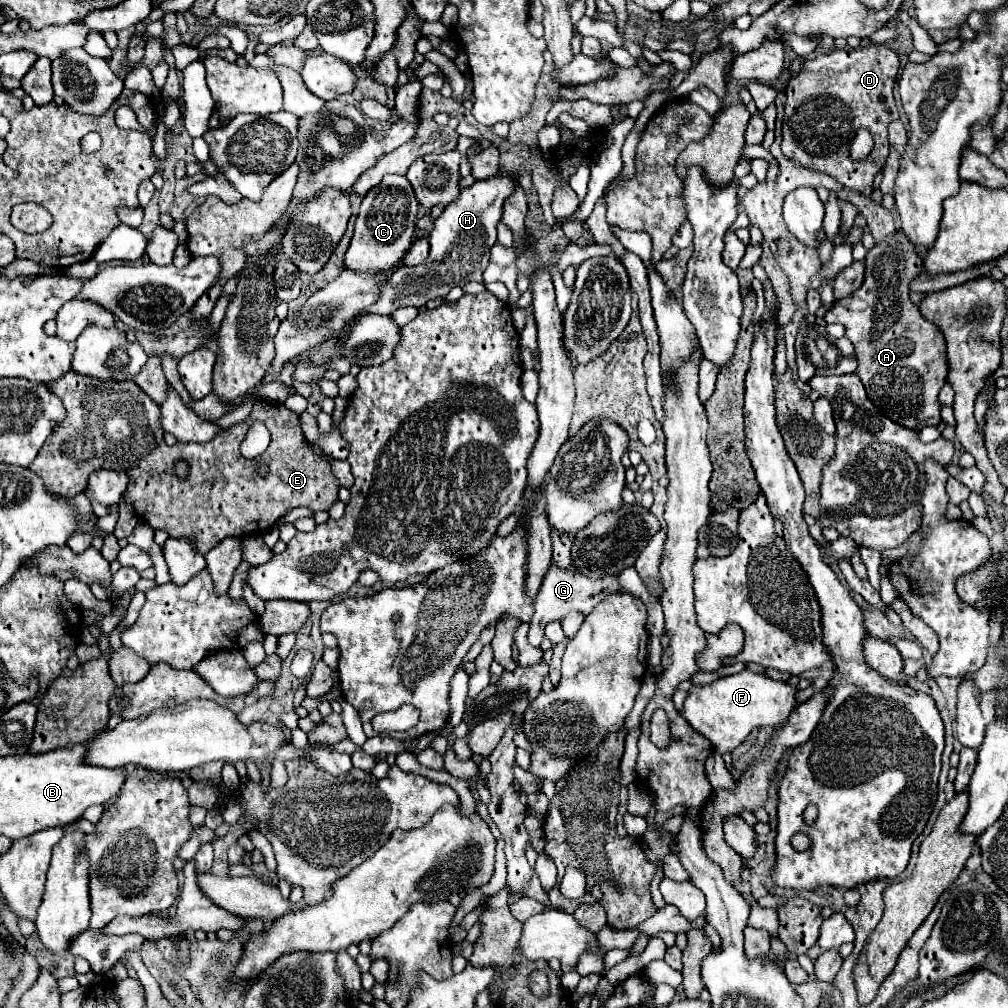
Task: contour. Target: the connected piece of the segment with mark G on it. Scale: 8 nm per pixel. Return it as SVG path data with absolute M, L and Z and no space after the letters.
M556 562L550 564L544 580L542 580L542 586L540 586L540 592L536 594L534 598L534 616L532 616L532 622L530 622L530 632L528 632L528 640L532 646L540 646L542 638L544 638L544 628L546 624L550 622L562 622L562 618L568 614L568 612L580 612L580 614L590 614L594 610L594 606L598 602L602 602L602 598L614 594L620 590L620 584L618 584L618 578L614 574L608 574L604 578L598 578L598 580L592 580L588 576L584 576L580 570L574 568L574 564L570 564L568 568L560 568Z

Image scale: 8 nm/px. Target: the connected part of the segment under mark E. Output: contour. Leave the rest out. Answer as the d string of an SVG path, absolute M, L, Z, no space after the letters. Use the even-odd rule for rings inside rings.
M68 372L68 376L62 376L56 382L46 384L64 404L66 418L60 422L54 432L48 436L46 444L38 452L36 460L30 464L32 472L40 474L48 486L50 492L56 492L62 498L72 498L76 494L82 494L88 482L88 474L96 468L120 468L128 470L130 474L130 486L126 490L126 496L132 500L136 514L140 520L150 524L154 530L166 530L172 538L186 538L194 544L196 552L206 554L210 548L214 548L220 540L228 536L248 536L248 534L264 534L270 530L278 518L282 518L288 510L296 506L308 506L314 512L328 510L338 500L338 488L340 482L332 474L330 458L314 452L312 444L302 434L300 428L300 414L288 410L284 404L268 404L268 402L256 402L252 406L252 412L248 420L234 424L222 432L218 432L210 442L204 443L180 443L168 446L164 442L164 430L160 424L160 406L148 398L134 382L102 382L92 380L88 376L76 376L76 372ZM254 420L262 420L270 434L272 442L268 450L264 452L264 458L256 460L244 460L240 454L240 442L246 436L250 424ZM178 460L188 462L190 470L186 480L180 480L174 474L174 466ZM266 464L268 474L258 476L258 466Z

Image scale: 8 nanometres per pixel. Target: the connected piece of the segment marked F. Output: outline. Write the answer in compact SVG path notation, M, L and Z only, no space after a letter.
M742 670L732 676L720 676L708 686L692 688L684 702L682 716L690 722L694 730L712 740L714 748L720 754L726 754L740 746L754 728L762 726L776 728L784 724L792 710L798 706L796 692L798 688L792 686L790 682L780 682L768 678L766 674Z

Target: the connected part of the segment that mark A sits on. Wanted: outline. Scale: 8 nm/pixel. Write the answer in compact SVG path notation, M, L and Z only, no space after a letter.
M902 230L878 242L866 254L866 280L862 288L858 288L852 296L840 298L834 308L824 316L826 322L838 322L846 328L846 338L854 344L854 358L858 362L856 374L860 376L868 398L880 408L892 422L902 424L910 430L922 430L924 426L938 426L940 422L940 402L938 392L946 382L948 366L946 366L946 346L942 332L928 320L922 318L918 306L914 306L908 298L908 284L918 276L922 266L922 258L918 256L912 242L906 238Z

